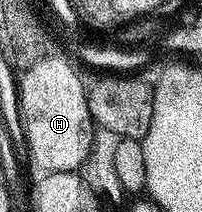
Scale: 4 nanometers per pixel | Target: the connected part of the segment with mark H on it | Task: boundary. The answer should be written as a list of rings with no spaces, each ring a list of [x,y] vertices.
[[[37,58],[35,64],[26,68],[22,72],[24,75],[20,74],[17,79],[19,113],[26,135],[25,147],[31,150],[31,159],[40,167],[40,172],[78,172],[93,154],[91,142],[95,139],[97,128],[91,121],[85,83],[79,80],[78,73],[65,60],[53,58]]]

